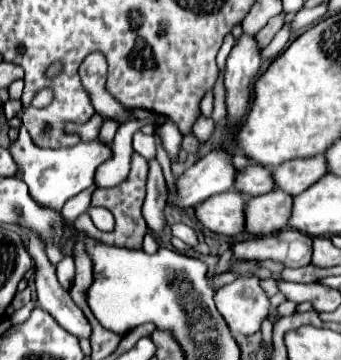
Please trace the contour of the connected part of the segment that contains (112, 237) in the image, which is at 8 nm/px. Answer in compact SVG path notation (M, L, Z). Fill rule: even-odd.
M134 153L131 161L131 169L128 178L119 185L119 187L109 187L109 189L97 189L93 193L93 199L91 199L91 207L105 207L113 213L115 217L115 229L111 233L103 233L99 231L91 217L87 213L79 215L75 219L75 229L77 231L85 231L89 237L101 241L101 243L107 243L107 245L115 245L115 247L129 247L129 249L141 249L141 243L143 243L143 235L145 235L145 229L147 229L147 223L141 215L141 205L143 205L143 199L146 195L146 183L148 175L148 162L147 160Z

